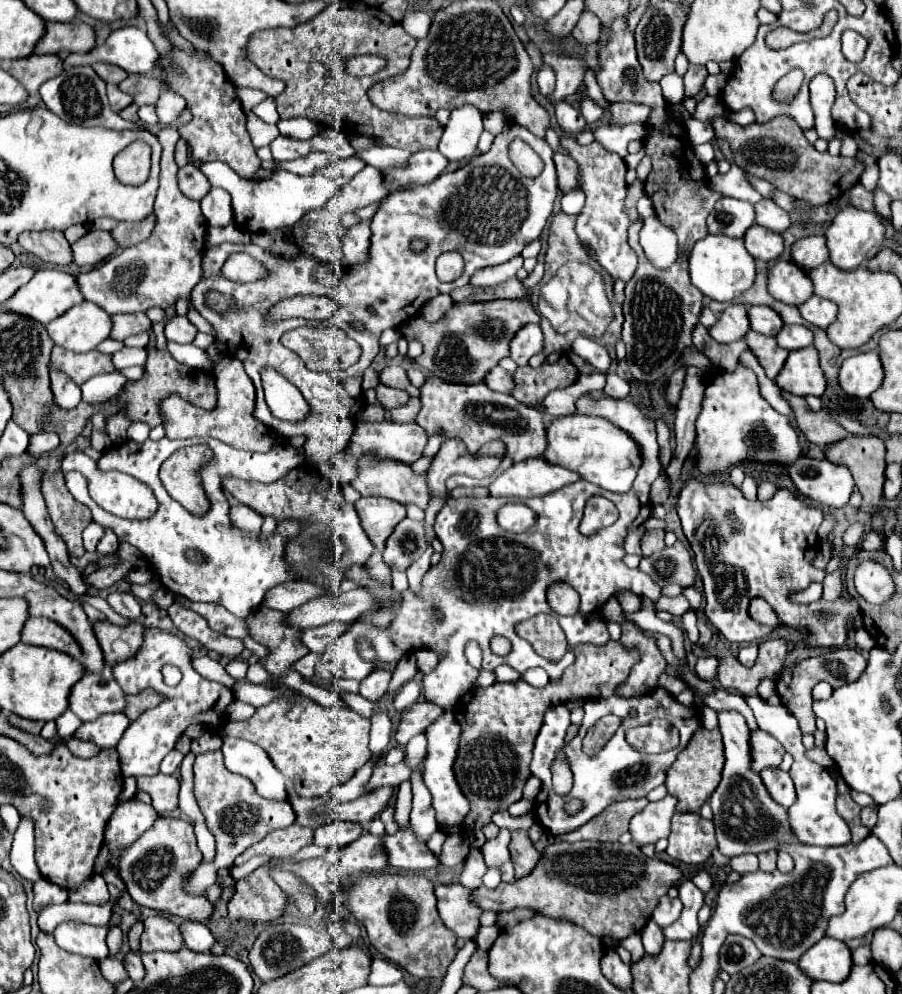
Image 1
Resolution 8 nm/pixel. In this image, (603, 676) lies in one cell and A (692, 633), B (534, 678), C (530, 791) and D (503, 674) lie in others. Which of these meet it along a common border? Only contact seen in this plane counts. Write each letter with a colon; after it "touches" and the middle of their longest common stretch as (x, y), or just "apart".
A: apart
B: touches (534, 685)
C: touches (523, 785)
D: touches (508, 681)

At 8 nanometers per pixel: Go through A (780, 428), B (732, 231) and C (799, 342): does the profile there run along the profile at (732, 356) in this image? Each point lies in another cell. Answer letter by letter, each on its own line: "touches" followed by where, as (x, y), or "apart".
A: touches (727, 369)
B: apart
C: apart

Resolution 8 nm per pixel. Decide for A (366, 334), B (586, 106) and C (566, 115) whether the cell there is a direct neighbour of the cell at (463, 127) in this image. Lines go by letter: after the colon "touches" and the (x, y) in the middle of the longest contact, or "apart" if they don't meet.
A: touches (471, 159)
B: apart
C: apart

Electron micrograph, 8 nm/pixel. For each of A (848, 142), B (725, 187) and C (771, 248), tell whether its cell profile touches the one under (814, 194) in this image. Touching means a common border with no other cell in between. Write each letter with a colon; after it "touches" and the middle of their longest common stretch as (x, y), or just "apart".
A: touches (847, 157)
B: touches (738, 167)
C: apart

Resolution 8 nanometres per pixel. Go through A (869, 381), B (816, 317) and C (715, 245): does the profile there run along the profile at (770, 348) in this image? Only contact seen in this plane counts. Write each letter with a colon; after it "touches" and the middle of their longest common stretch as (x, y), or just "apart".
A: apart
B: apart
C: apart

